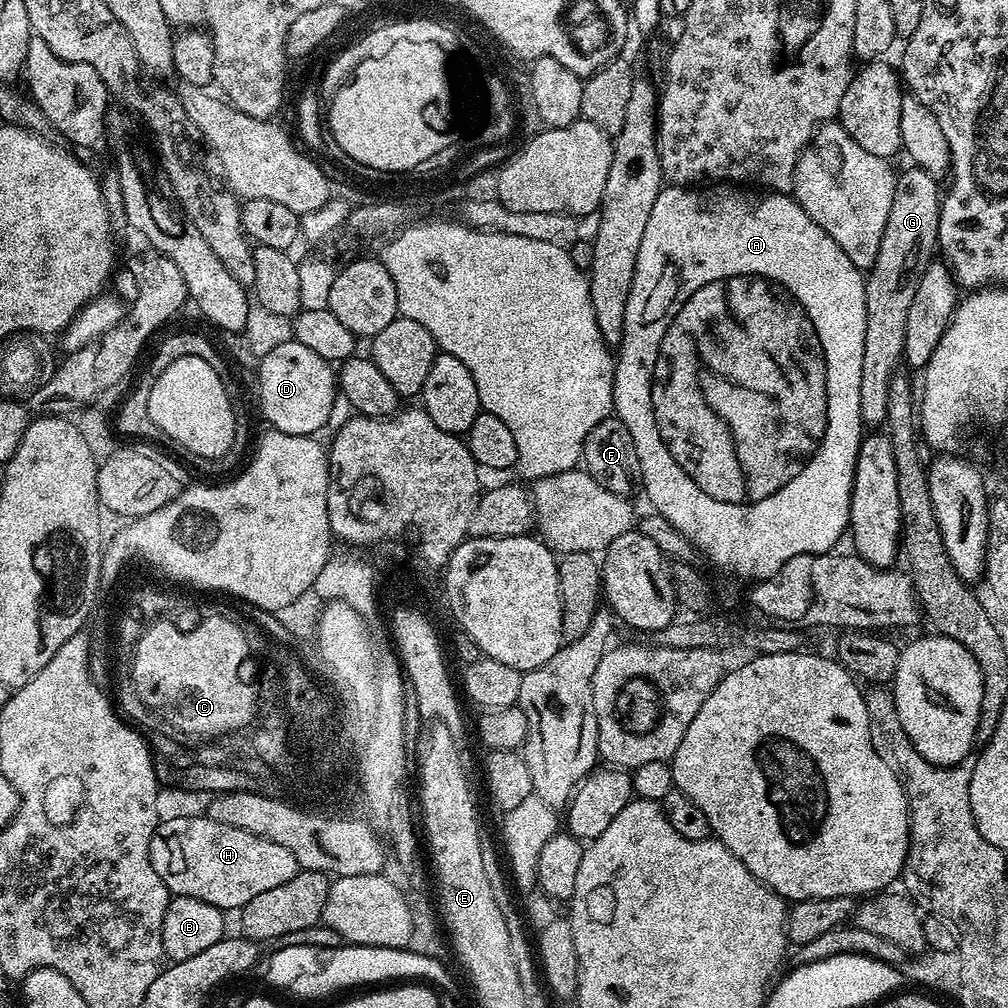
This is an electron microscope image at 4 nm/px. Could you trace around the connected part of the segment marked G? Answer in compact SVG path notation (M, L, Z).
M908 166L905 172L901 171L897 175L894 202L890 205L890 218L886 218L886 230L882 230L878 258L874 258L874 266L866 272L866 330L862 342L860 418L863 427L868 430L880 430L887 425L890 382L897 371L896 366L900 366L904 359L910 302L914 299L920 276L938 252L936 239L942 188L936 184L939 184L937 177L915 166Z

